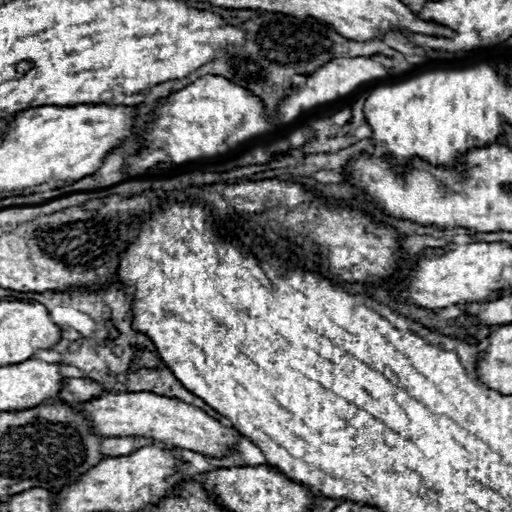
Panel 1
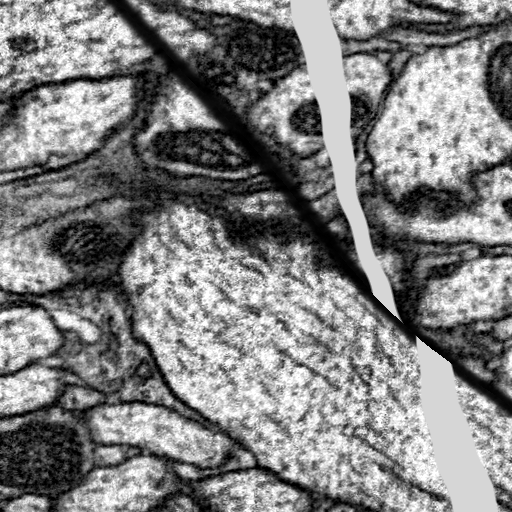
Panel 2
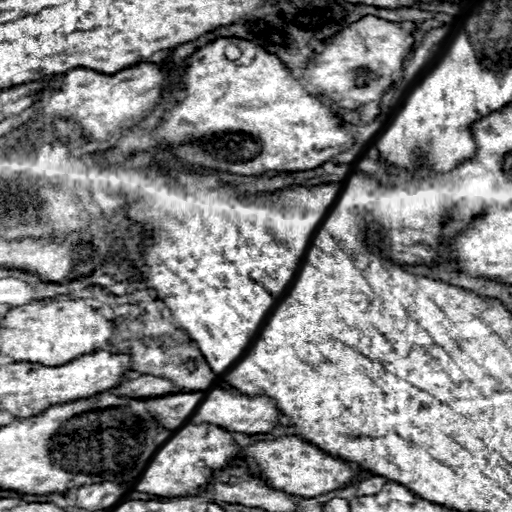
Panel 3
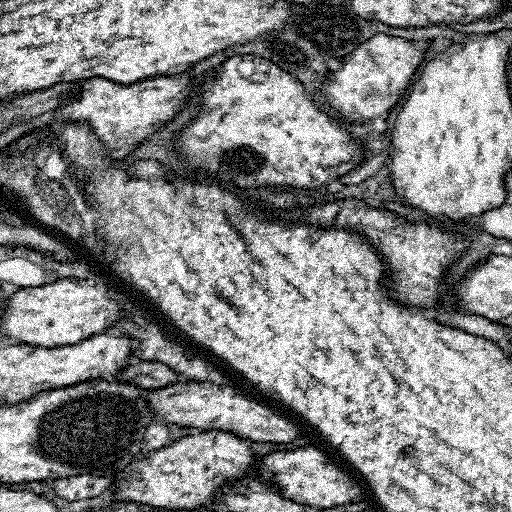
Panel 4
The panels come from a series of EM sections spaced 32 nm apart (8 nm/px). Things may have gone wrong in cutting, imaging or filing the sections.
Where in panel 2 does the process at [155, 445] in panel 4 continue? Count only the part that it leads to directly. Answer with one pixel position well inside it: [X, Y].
[104, 456]

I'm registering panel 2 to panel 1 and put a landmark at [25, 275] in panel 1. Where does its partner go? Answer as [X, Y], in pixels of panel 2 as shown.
[27, 275]

